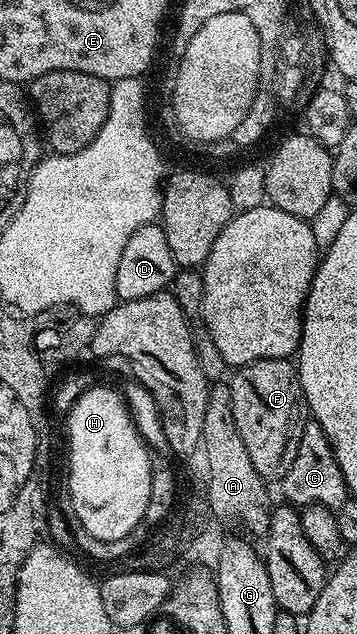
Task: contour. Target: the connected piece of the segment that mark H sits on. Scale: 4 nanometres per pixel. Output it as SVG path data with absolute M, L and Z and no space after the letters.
M88 388L83 389L75 397L75 406L72 407L74 412L74 418L70 421L70 438L74 442L74 502L76 503L76 513L82 514L82 523L84 528L89 528L92 531L92 536L96 540L104 542L114 542L128 536L133 529L136 529L138 525L143 523L145 516L145 509L148 508L149 500L146 498L147 492L147 480L146 478L150 474L150 463L146 461L146 454L142 454L142 446L138 442L138 430L136 427L130 430L130 423L132 419L126 420L126 412L128 407L124 410L122 408L126 405L126 402L118 402L118 398L114 398L114 394L106 394L106 390L89 390Z

